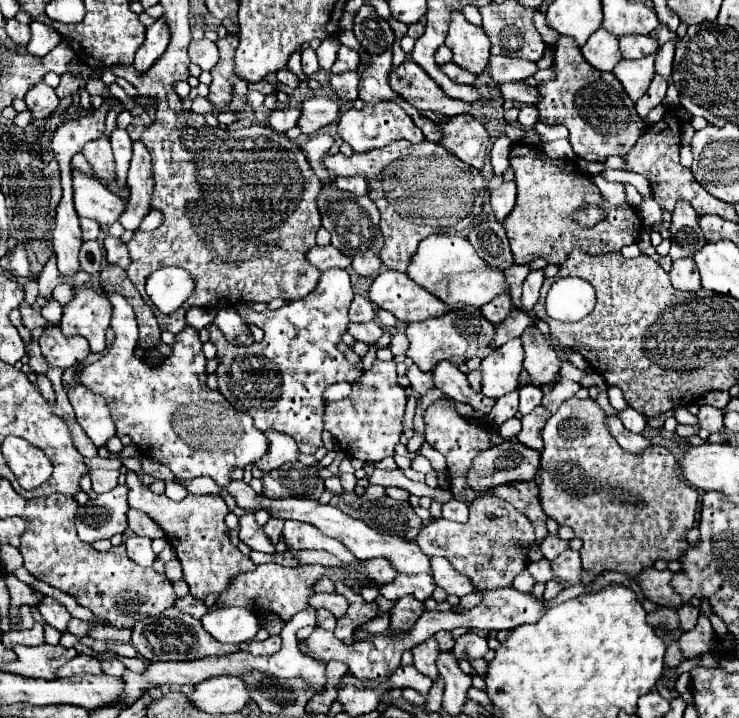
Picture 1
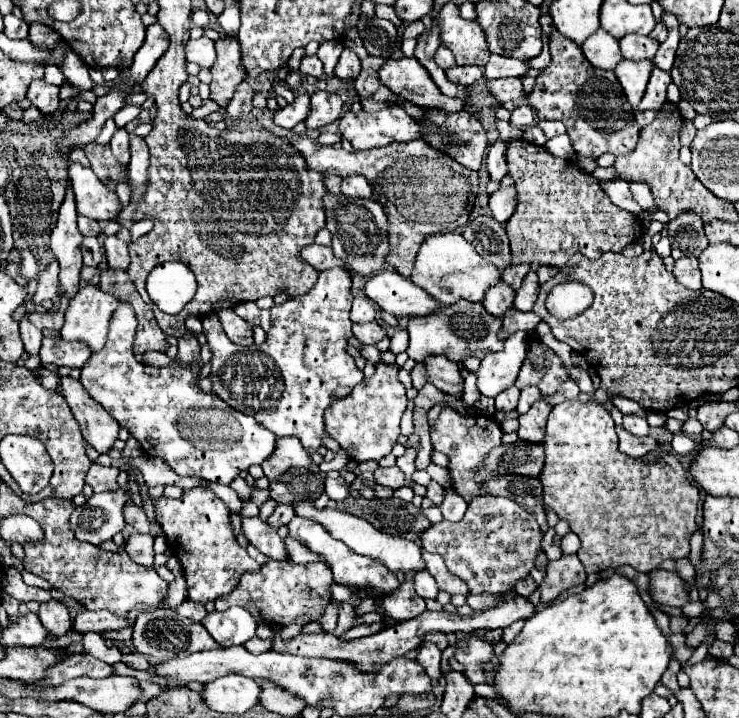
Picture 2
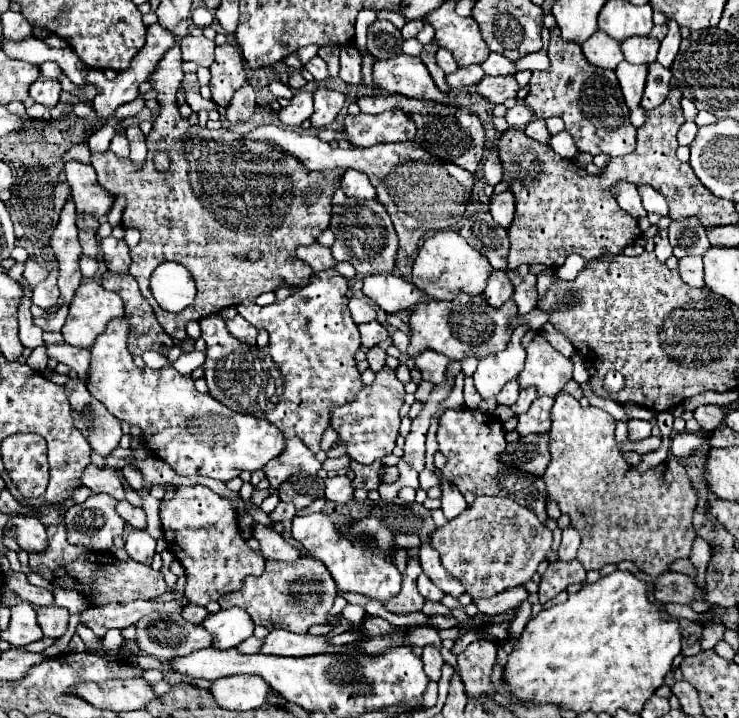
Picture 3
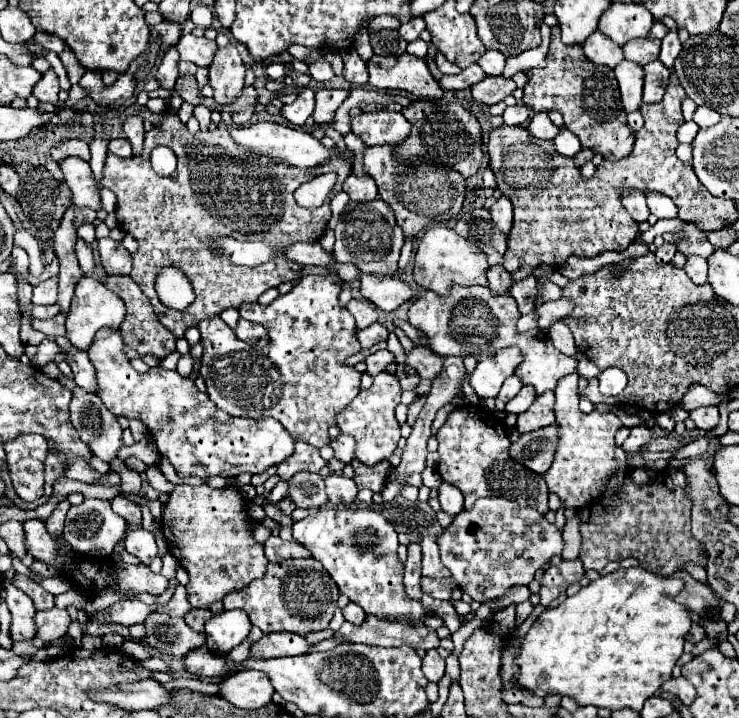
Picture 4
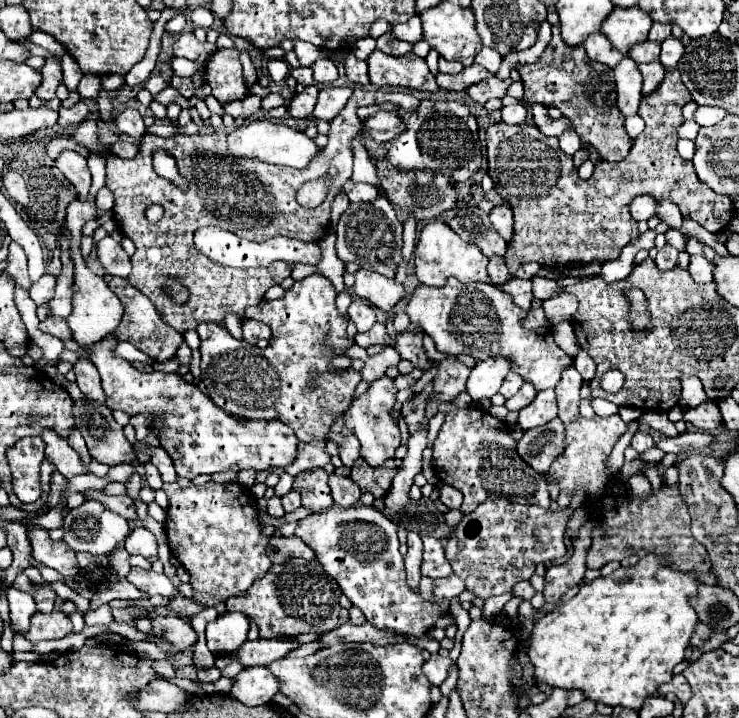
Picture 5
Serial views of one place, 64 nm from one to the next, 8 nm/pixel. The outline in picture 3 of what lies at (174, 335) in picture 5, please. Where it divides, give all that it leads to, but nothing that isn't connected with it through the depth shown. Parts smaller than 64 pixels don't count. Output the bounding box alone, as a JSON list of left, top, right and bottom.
[102,272,174,356]

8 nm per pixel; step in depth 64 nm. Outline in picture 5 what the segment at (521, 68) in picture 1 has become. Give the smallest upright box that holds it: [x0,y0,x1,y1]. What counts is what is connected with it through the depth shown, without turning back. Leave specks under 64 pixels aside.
[474,48,502,74]

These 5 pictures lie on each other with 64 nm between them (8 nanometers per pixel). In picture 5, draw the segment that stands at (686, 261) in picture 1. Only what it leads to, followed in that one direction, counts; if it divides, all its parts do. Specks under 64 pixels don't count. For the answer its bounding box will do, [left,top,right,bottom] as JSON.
[688,256,712,284]

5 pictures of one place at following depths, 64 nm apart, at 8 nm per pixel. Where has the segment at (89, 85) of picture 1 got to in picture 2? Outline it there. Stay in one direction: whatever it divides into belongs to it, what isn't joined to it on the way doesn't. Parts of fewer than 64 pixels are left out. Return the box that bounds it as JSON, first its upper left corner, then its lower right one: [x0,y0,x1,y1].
[62,50,94,90]

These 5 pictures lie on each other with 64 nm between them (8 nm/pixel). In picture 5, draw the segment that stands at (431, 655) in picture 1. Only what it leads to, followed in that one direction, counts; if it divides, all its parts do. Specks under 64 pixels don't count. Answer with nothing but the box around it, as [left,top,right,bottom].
[422,654,454,686]

